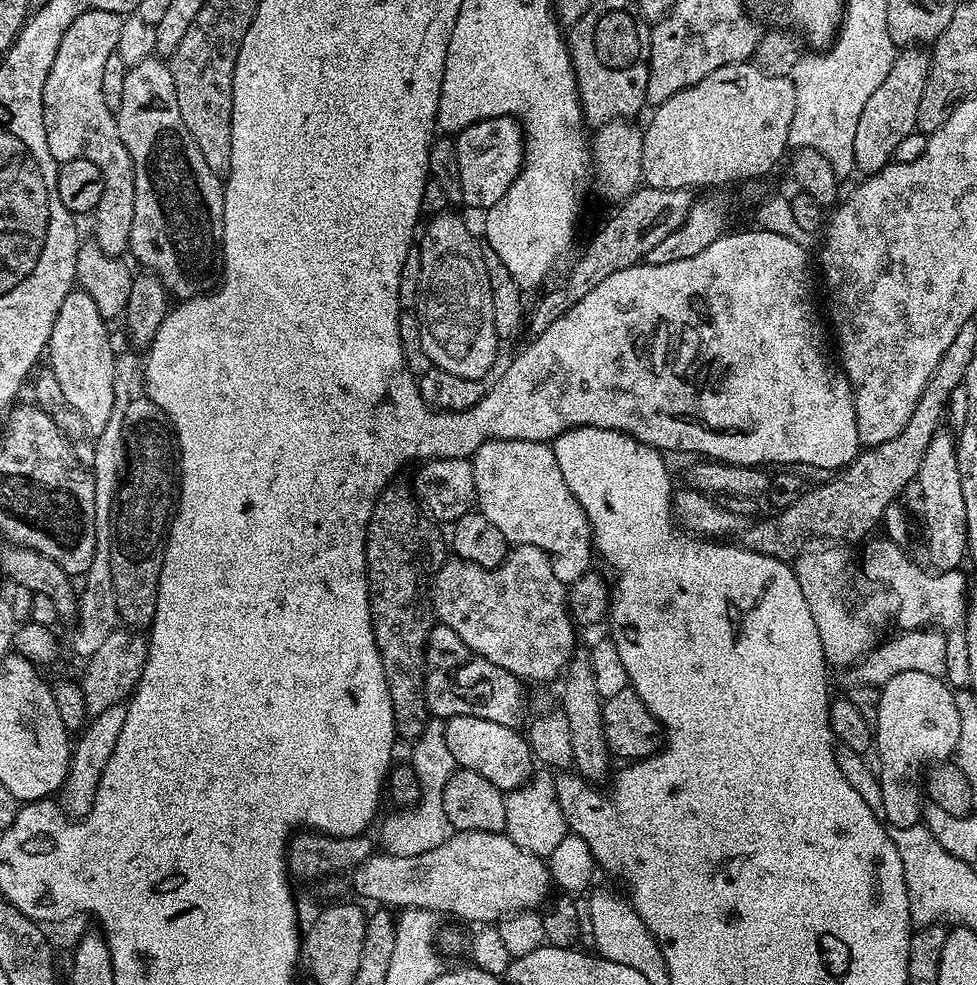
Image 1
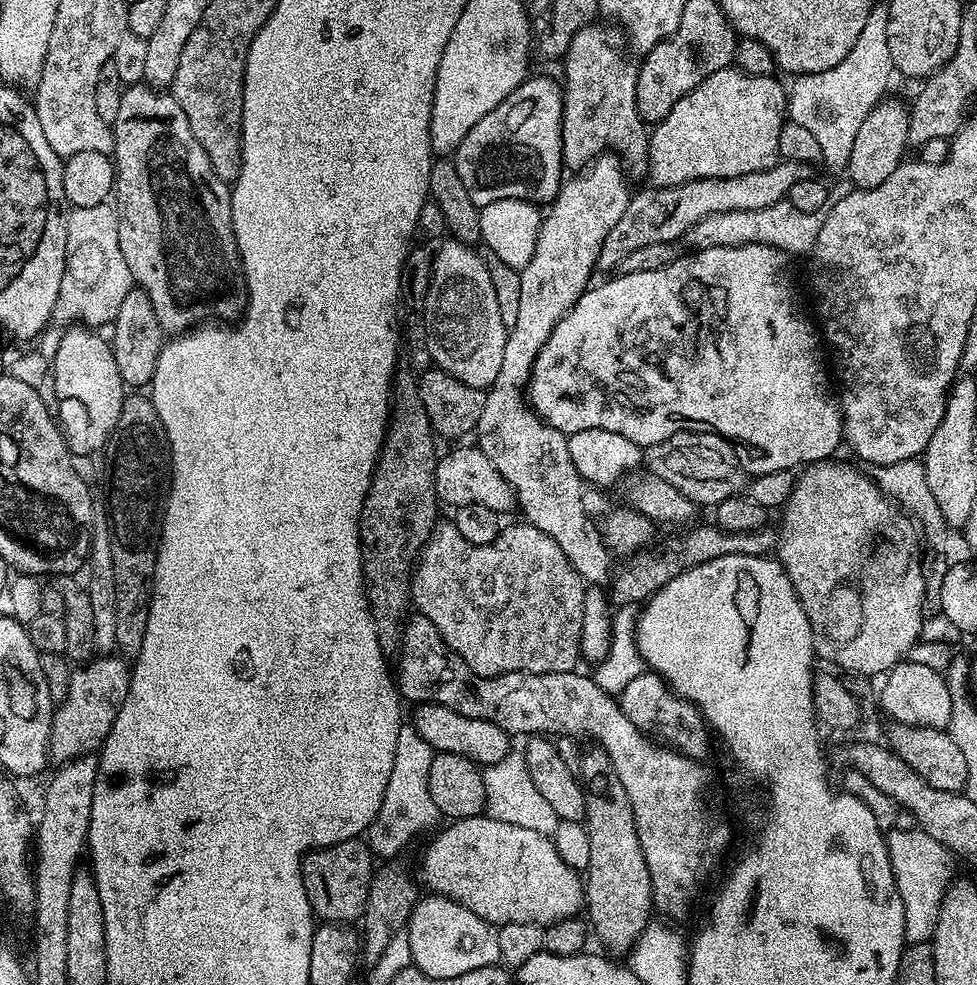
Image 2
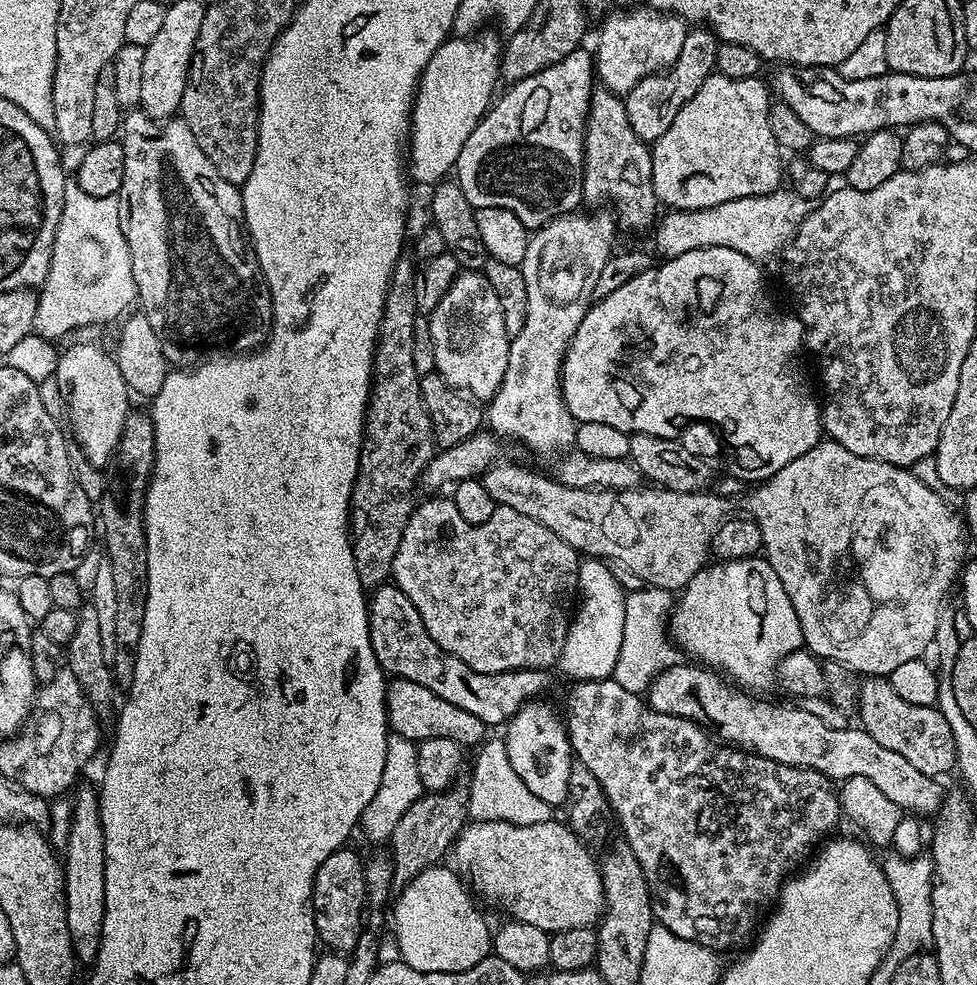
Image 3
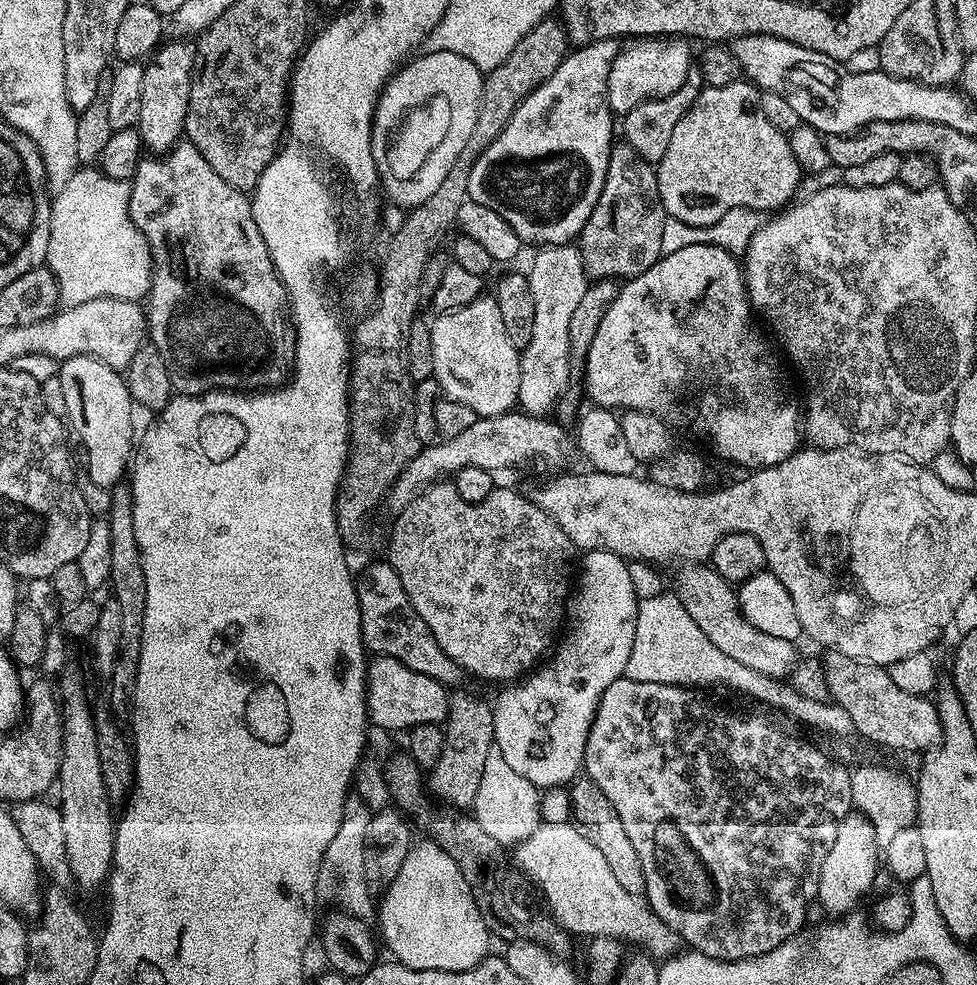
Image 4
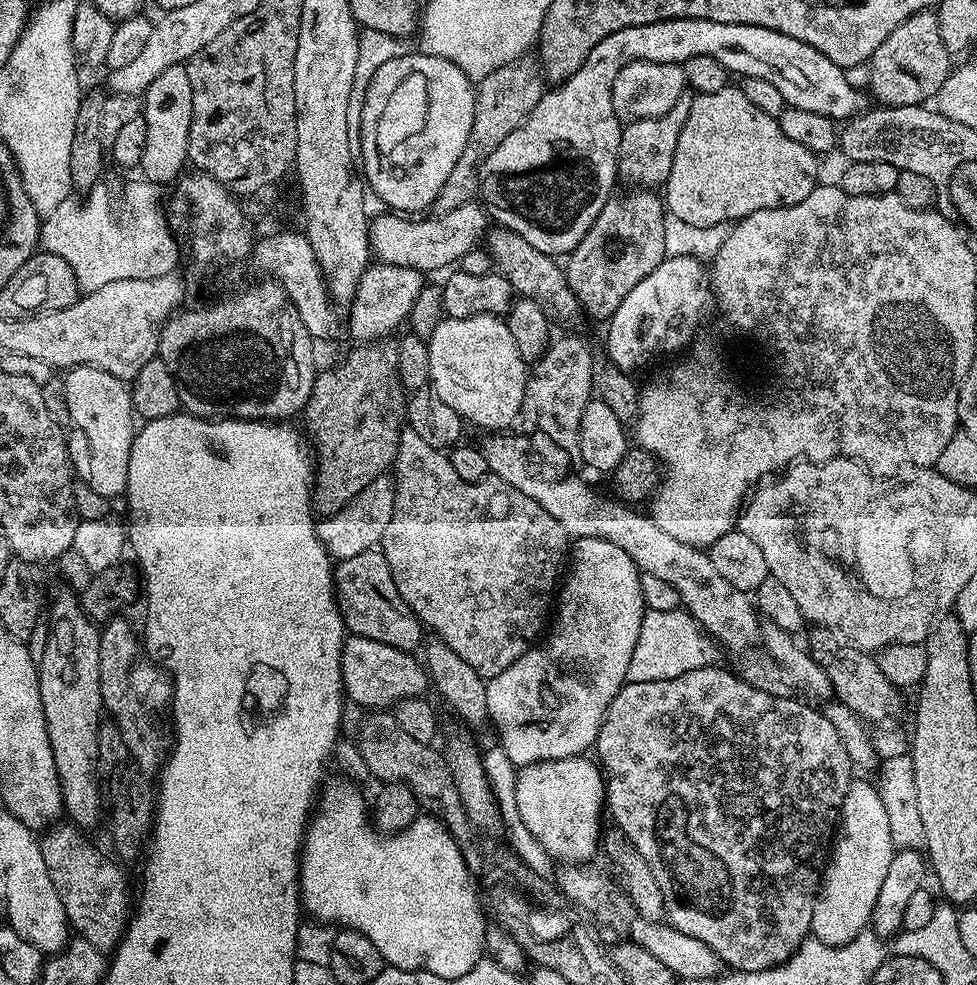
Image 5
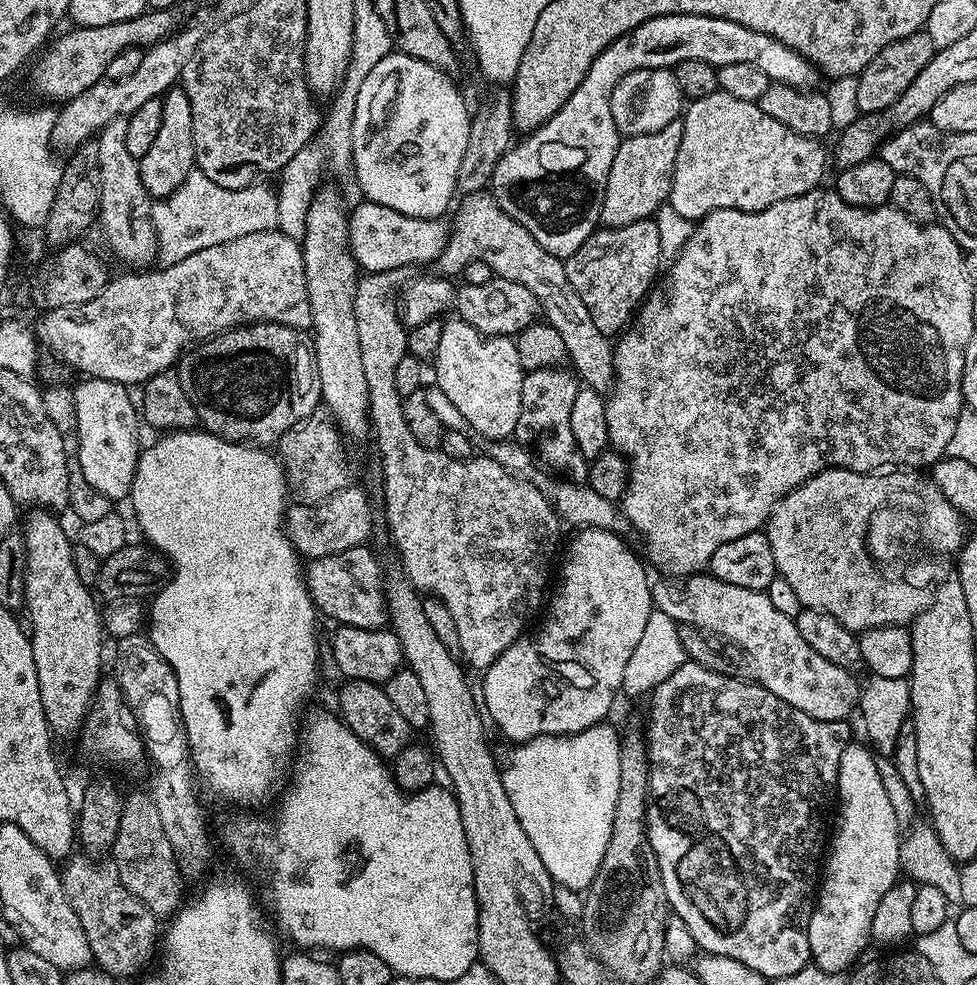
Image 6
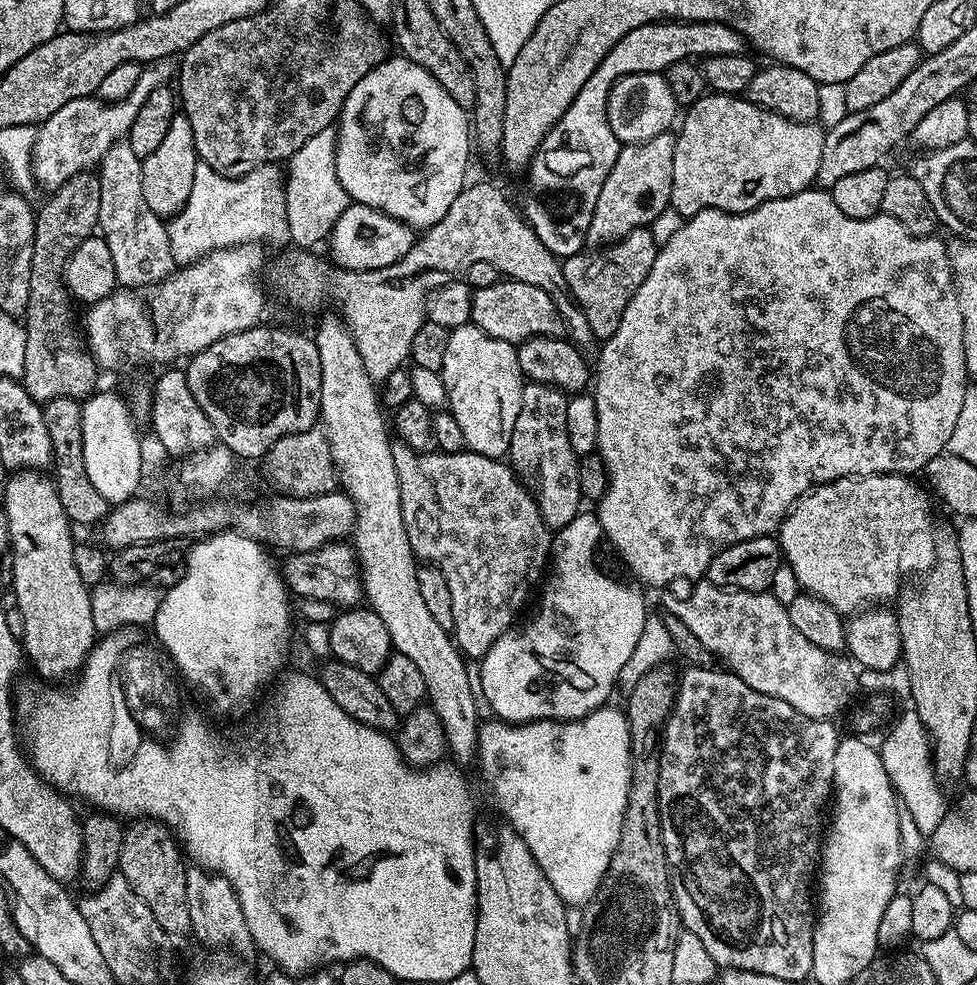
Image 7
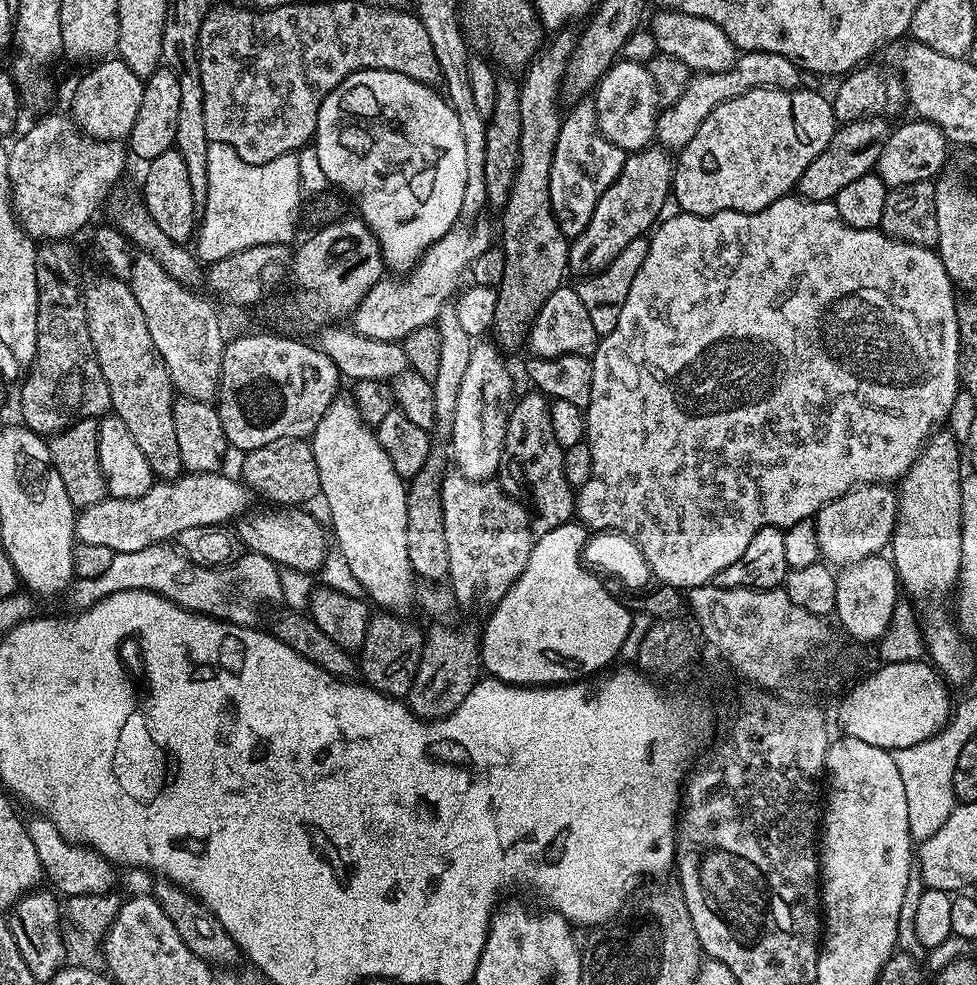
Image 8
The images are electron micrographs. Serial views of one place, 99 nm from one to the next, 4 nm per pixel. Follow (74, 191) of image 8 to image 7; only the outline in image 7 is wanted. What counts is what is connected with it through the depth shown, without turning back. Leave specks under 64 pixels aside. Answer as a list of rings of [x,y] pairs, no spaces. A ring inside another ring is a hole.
[[[152,70],[141,71],[134,90],[124,99],[112,103],[96,98],[66,102],[62,110],[54,110],[54,114],[36,128],[36,140],[31,145],[30,173],[42,187],[57,190],[92,170],[88,168],[95,169],[112,147],[127,137],[134,118],[138,118],[138,110],[142,110],[142,102],[146,102],[150,90],[162,84],[158,73],[148,71]]]

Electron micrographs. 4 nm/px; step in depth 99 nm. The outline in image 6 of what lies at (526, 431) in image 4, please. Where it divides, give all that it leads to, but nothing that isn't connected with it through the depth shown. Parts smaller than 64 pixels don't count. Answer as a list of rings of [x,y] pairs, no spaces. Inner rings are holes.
[[[349,486],[338,490],[338,494],[320,504],[299,503],[293,503],[287,509],[284,527],[288,541],[294,545],[301,557],[317,560],[369,543],[368,535],[372,532],[372,504],[362,489]]]

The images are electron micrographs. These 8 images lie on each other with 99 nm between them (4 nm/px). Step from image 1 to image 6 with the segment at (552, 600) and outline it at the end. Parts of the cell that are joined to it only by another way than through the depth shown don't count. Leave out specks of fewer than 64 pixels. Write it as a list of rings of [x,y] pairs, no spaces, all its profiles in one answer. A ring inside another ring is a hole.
[[[395,268],[389,272],[369,272],[361,275],[356,281],[358,342],[362,346],[362,371],[366,374],[366,386],[368,387],[370,428],[374,436],[376,432],[376,444],[380,447],[380,468],[384,471],[384,510],[388,514],[388,528],[392,531],[392,544],[396,547],[397,554],[400,555],[401,566],[404,567],[403,579],[407,580],[418,593],[431,594],[445,604],[451,617],[454,618],[455,626],[457,626],[458,642],[460,643],[458,652],[463,663],[469,669],[472,667],[483,670],[489,668],[499,658],[502,650],[506,650],[515,640],[519,640],[521,636],[525,635],[526,629],[533,623],[532,615],[536,611],[538,611],[537,613],[541,611],[546,600],[544,587],[548,584],[548,567],[552,564],[552,555],[555,554],[556,543],[560,540],[562,520],[545,494],[543,496],[538,489],[531,488],[528,484],[519,484],[520,480],[515,475],[508,472],[487,454],[473,455],[469,461],[455,460],[447,456],[445,452],[422,446],[422,442],[418,442],[418,438],[414,438],[414,434],[410,434],[410,426],[406,426],[404,402],[394,386],[394,370],[398,370],[398,362],[402,362],[402,358],[408,355],[408,328],[400,318],[398,307],[398,293],[405,283],[404,276],[406,276],[405,269]]]

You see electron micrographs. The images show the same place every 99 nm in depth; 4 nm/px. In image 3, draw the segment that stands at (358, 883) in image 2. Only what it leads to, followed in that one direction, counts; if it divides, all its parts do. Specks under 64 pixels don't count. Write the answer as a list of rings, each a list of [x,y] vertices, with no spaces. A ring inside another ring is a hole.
[[[351,847],[339,848],[318,870],[312,879],[312,909],[314,910],[314,922],[316,923],[316,935],[319,943],[325,949],[337,954],[349,954],[360,944],[362,925],[365,923],[365,888],[364,888],[364,867],[365,861],[356,852],[351,852]]]

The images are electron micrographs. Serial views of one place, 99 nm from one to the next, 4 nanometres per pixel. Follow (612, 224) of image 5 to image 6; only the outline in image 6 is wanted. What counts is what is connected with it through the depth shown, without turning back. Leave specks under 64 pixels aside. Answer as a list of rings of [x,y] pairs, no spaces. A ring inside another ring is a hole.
[[[655,219],[639,220],[621,228],[597,227],[575,254],[564,260],[564,269],[570,286],[574,286],[574,294],[582,298],[582,306],[586,306],[590,314],[590,322],[594,322],[604,336],[616,338],[629,327],[634,313],[653,291],[652,283],[662,272],[662,257]]]

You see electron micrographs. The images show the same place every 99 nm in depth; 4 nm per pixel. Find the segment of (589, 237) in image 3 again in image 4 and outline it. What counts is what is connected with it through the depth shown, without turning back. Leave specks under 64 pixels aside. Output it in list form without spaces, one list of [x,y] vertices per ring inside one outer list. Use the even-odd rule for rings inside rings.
[[[575,243],[549,244],[537,252],[540,253],[533,258],[532,269],[526,272],[530,294],[534,294],[534,330],[530,330],[530,342],[520,353],[518,404],[528,415],[544,418],[568,388],[568,374],[574,367],[570,354],[570,318],[574,318],[582,294],[586,294],[590,278]]]

